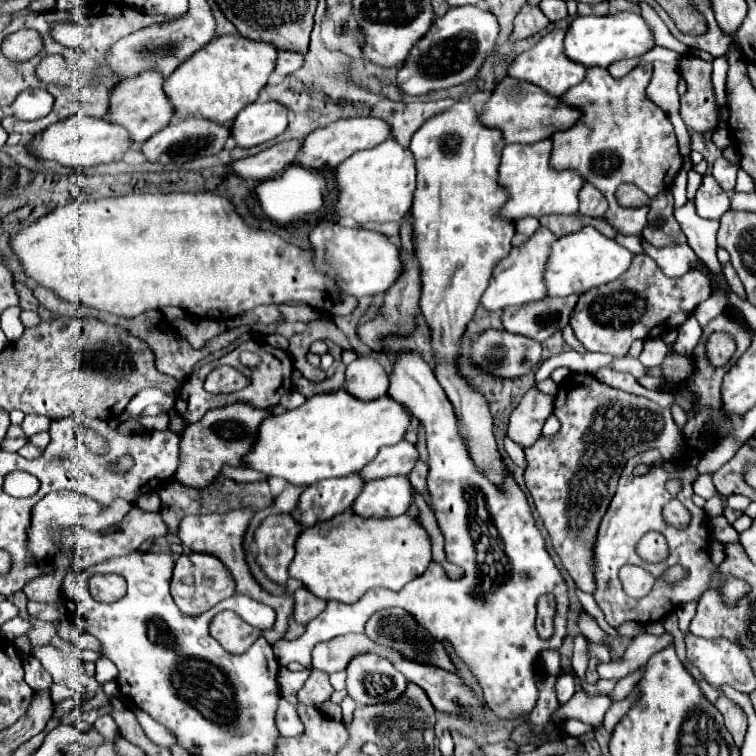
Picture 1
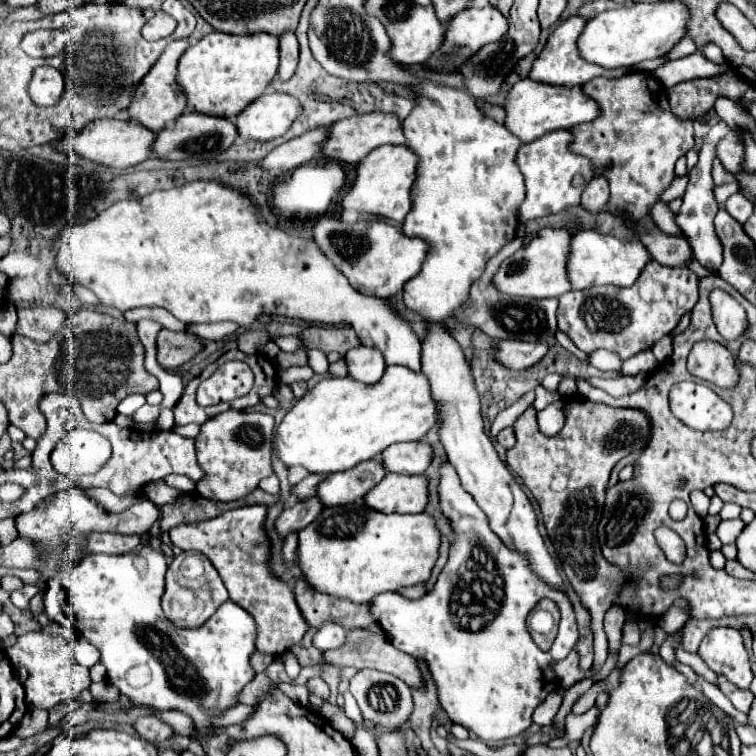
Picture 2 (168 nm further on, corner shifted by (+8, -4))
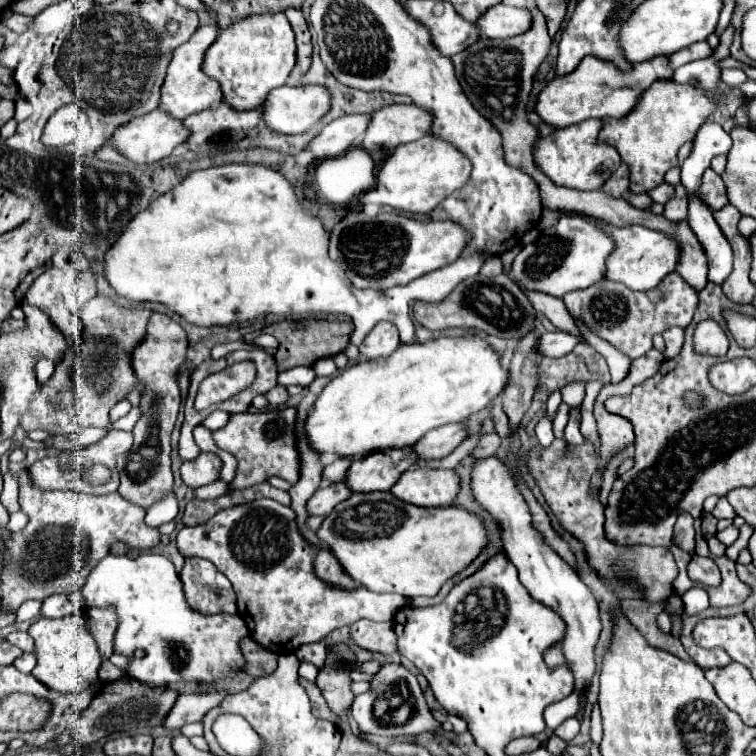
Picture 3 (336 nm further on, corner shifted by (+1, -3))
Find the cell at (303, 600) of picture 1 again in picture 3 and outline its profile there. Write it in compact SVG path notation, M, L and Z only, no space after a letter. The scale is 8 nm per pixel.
M324 548L318 552L318 556L314 560L314 574L322 582L326 582L334 588L340 588L340 590L352 592L358 588L356 582L352 582L352 578L348 578L344 574L344 570L340 570L340 564L336 562L336 558L332 558L332 554L328 554L328 550L324 550Z

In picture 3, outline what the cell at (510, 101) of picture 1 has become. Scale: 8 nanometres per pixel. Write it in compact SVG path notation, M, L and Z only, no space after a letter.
M666 56L634 64L630 72L616 70L610 62L584 58L572 74L554 78L544 86L544 90L536 96L534 110L552 128L566 128L588 118L622 118L636 106L642 90L646 90L656 80L672 78L672 74L674 70L668 66Z

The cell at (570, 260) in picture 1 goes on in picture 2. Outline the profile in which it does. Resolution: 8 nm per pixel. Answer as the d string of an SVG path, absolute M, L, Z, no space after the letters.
M579 231L573 235L567 271L573 289L589 289L593 285L609 283L617 287L631 287L649 261L651 255L647 247L639 241L621 241L613 235L601 235L597 231Z

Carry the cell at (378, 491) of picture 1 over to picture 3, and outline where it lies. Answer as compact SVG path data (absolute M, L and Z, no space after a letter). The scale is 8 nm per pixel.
M414 468L406 470L390 492L398 500L420 508L450 506L458 494L458 484L460 478L452 470Z

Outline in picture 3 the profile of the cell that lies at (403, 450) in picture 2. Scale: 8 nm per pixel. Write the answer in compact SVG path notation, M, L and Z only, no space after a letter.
M448 424L440 430L428 432L412 446L412 450L416 452L418 460L440 460L446 458L464 438L466 430L462 424Z

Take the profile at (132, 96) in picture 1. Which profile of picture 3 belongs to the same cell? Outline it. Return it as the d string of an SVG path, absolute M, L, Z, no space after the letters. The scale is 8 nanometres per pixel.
M200 26L196 30L196 34L188 42L184 42L182 46L178 46L174 50L172 60L170 60L170 66L168 66L168 72L166 72L166 78L164 78L164 84L162 84L162 90L160 90L160 106L172 118L184 120L186 116L190 116L194 112L200 112L200 110L212 106L214 102L220 102L222 100L218 82L210 80L200 70L202 60L204 60L204 52L216 40L216 36L218 36L218 28L216 26Z

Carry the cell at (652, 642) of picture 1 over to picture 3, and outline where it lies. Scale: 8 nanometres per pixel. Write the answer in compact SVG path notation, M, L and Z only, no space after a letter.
M571 717L564 721L554 734L569 743L579 733L580 726L580 722L575 717Z

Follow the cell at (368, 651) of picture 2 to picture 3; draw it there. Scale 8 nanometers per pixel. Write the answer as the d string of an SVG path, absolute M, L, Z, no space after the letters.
M358 620L350 626L350 638L356 646L370 650L370 652L394 654L398 650L396 634L392 630L392 622Z

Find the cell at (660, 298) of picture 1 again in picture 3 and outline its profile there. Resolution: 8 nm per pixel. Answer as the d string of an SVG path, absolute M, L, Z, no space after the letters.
M670 272L654 290L648 292L634 292L624 284L600 280L586 290L566 294L562 300L568 312L576 320L586 324L590 332L598 334L602 340L610 342L614 348L618 348L630 360L634 360L652 350L654 334L662 334L672 326L686 328L692 322L700 296L696 288L692 288L684 278L680 278L680 274Z

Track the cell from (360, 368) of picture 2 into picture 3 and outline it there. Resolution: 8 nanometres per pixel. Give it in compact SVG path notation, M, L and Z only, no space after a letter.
M380 322L380 326L376 326L376 330L372 330L372 334L368 334L368 338L362 342L360 354L366 360L388 358L396 352L398 346L400 346L400 338L396 334L396 328L392 324Z

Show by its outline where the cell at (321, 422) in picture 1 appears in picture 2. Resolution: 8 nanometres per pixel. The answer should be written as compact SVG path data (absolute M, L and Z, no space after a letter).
M389 365L385 375L373 383L361 383L353 377L325 377L321 379L297 405L285 415L283 423L277 427L277 455L287 467L301 465L311 473L329 475L335 471L345 471L355 467L361 461L377 457L385 447L393 443L405 441L419 441L433 425L437 423L437 401L431 395L431 387L423 371L411 371L401 365Z

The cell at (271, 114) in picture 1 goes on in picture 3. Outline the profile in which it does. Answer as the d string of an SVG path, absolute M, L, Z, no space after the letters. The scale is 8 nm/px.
M280 86L274 88L266 100L264 100L264 108L262 108L262 120L264 124L280 134L300 134L304 130L308 130L312 124L316 124L330 106L330 98L328 98L328 90L324 90L322 86Z

